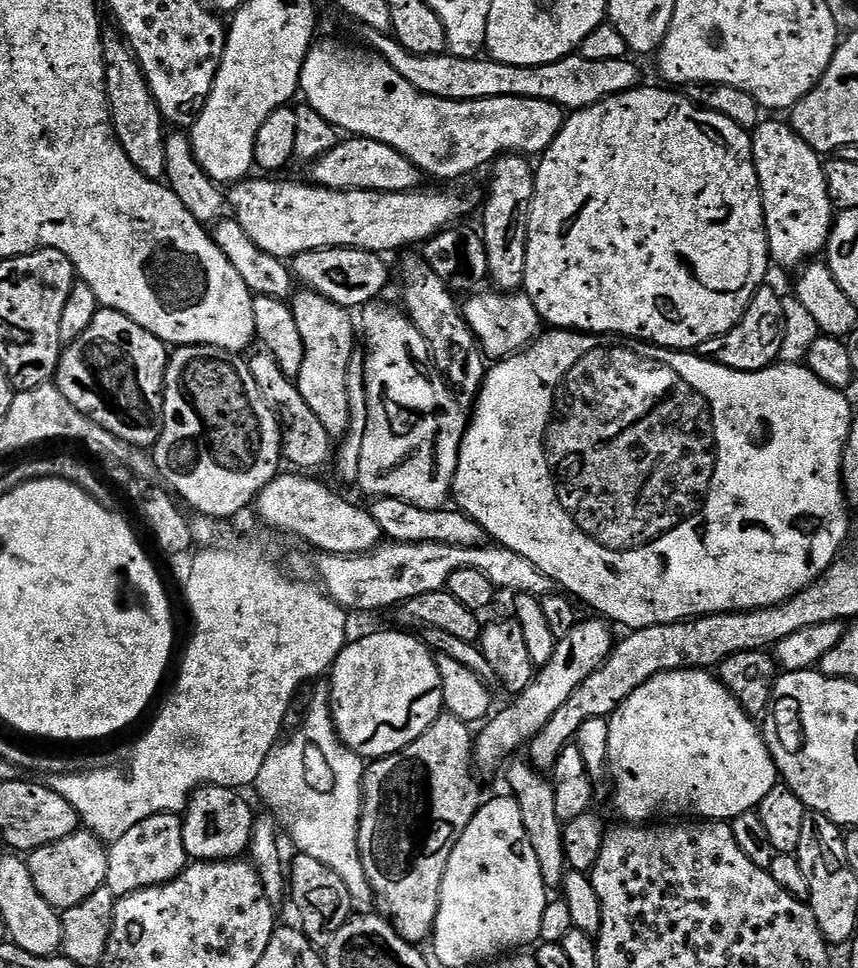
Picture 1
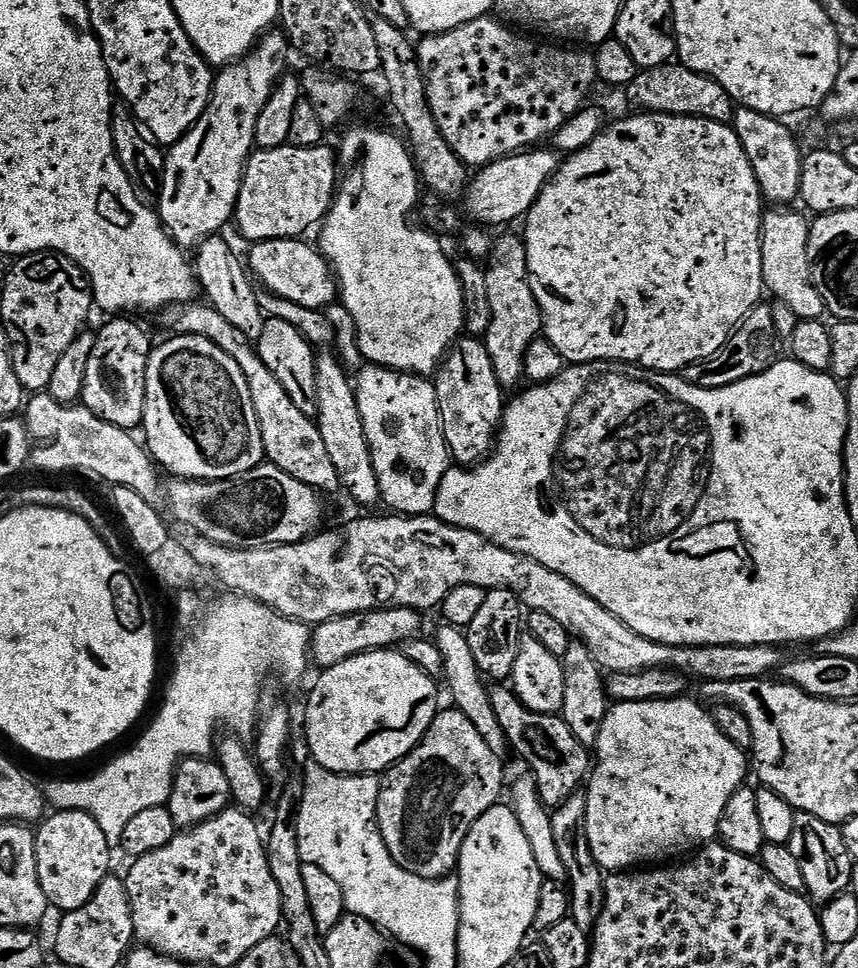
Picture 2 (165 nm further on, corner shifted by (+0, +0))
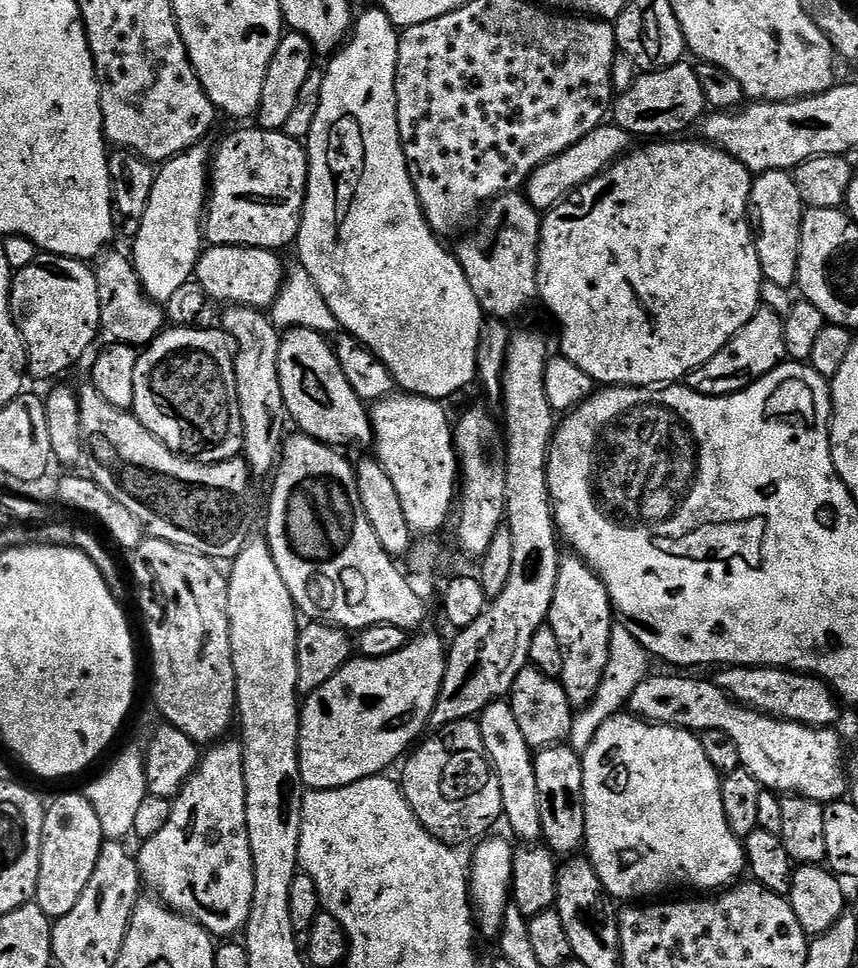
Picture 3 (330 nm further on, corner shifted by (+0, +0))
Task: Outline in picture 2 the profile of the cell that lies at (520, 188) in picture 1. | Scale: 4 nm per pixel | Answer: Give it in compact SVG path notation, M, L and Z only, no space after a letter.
M508 232L505 236L497 235L492 245L490 263L486 268L486 294L490 298L490 330L484 337L484 345L490 354L490 362L494 366L494 374L498 378L500 387L505 390L519 389L520 380L525 379L524 356L530 350L530 346L541 335L544 319L540 313L538 302L534 298L534 290L528 273L528 259L526 258L526 246L523 235Z

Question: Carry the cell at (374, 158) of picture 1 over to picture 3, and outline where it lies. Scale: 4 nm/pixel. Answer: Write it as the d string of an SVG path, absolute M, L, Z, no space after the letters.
M244 126L241 132L228 136L220 144L220 149L214 152L214 159L210 164L210 203L206 208L206 240L209 245L225 244L235 248L271 248L281 250L293 243L300 234L300 218L304 215L304 197L308 195L308 150L303 143L300 144L287 131L268 132L259 126Z

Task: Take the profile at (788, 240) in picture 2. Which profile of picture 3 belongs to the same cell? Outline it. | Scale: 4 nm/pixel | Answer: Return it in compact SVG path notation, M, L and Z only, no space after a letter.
M788 170L759 173L752 181L748 206L754 221L754 239L764 279L791 289L796 282L802 218L806 211L802 194L798 194L795 175Z

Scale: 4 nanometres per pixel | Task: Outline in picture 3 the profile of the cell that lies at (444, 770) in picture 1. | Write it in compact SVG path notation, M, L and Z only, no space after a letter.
M475 719L455 720L447 724L445 728L433 731L431 734L433 736L428 741L425 739L403 761L403 764L405 763L404 777L399 777L398 783L403 788L406 802L414 810L418 822L422 822L422 826L430 834L434 834L434 838L438 838L443 844L453 846L468 843L471 845L473 842L487 837L491 833L488 831L496 823L501 823L504 810L498 774L487 754L486 745L482 740L482 732Z

